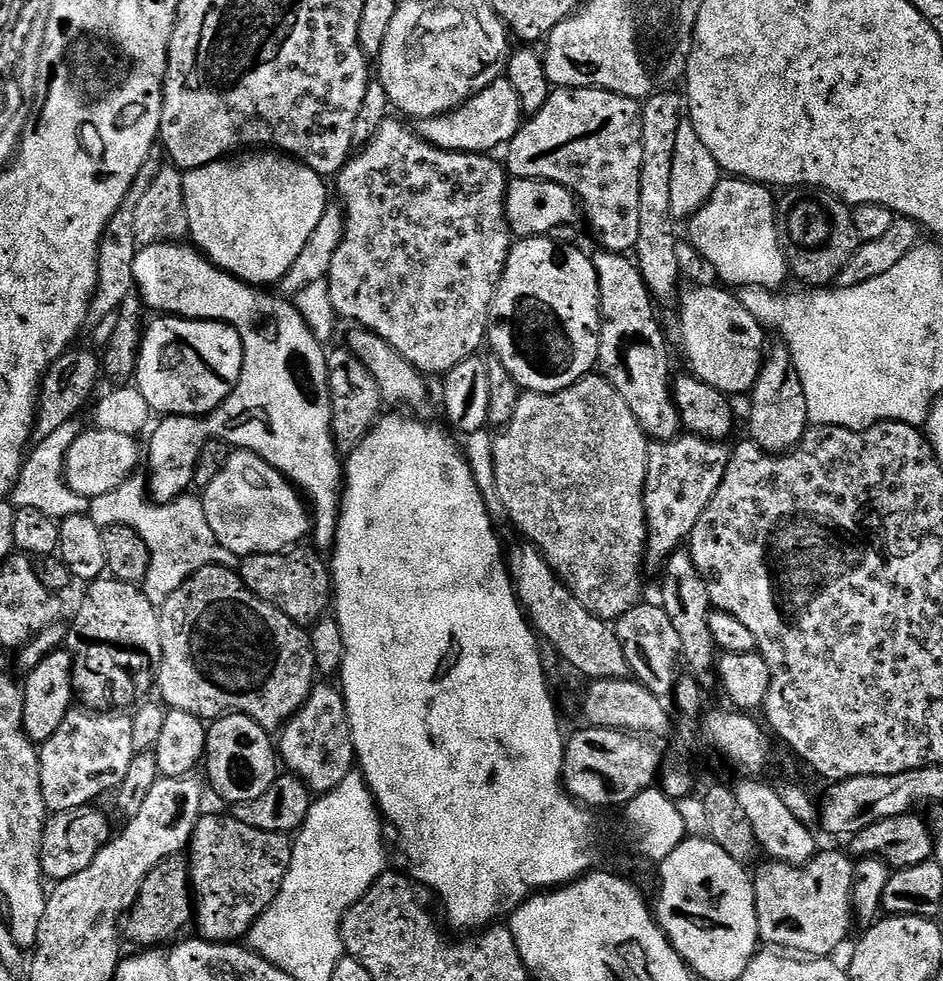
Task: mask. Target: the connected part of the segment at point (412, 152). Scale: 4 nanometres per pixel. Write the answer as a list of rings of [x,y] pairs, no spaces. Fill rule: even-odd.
[[[403,119],[400,120],[384,120],[382,126],[378,126],[378,134],[374,134],[374,138],[370,138],[370,142],[363,145],[334,177],[334,192],[335,195],[336,192],[340,195],[339,203],[344,209],[344,233],[342,242],[338,242],[338,250],[334,250],[334,262],[330,262],[326,279],[330,286],[330,302],[334,302],[334,310],[341,321],[349,320],[349,325],[378,334],[378,338],[390,342],[390,346],[394,346],[394,350],[398,350],[398,354],[402,354],[402,358],[406,358],[410,366],[429,377],[440,378],[454,370],[458,362],[466,362],[481,351],[480,347],[485,347],[490,306],[508,261],[508,252],[514,243],[508,219],[504,216],[504,198],[508,193],[510,180],[506,175],[505,165],[501,161],[499,164],[498,161],[492,160],[496,158],[491,155],[442,150],[426,142],[411,127],[407,128]]]

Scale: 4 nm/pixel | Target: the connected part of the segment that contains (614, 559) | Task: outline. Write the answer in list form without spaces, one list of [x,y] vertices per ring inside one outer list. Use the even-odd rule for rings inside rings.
[[[589,374],[574,382],[566,390],[557,392],[524,392],[514,410],[514,418],[505,428],[499,429],[496,441],[492,444],[492,480],[496,483],[496,496],[502,507],[508,511],[512,524],[521,532],[523,539],[532,544],[544,555],[545,562],[556,571],[556,577],[600,620],[615,622],[626,610],[641,603],[640,591],[644,588],[644,568],[648,550],[648,527],[644,517],[644,482],[648,445],[650,438],[642,430],[638,418],[630,414],[630,406],[622,399],[622,394],[600,374]]]

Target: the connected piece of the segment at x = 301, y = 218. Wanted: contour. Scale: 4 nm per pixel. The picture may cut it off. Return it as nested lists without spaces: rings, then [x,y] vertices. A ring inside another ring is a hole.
[[[248,150],[243,154],[233,155],[231,158],[216,160],[213,164],[207,164],[201,168],[193,168],[184,172],[184,202],[186,204],[186,218],[188,219],[188,236],[198,247],[201,248],[203,255],[212,263],[217,264],[223,272],[228,272],[231,276],[236,276],[245,284],[253,286],[276,286],[284,279],[285,274],[290,270],[290,266],[294,266],[294,262],[298,258],[298,254],[302,254],[302,250],[306,246],[306,242],[310,238],[310,234],[314,234],[318,222],[322,218],[322,214],[330,206],[328,200],[328,192],[330,196],[330,188],[326,185],[325,177],[320,176],[310,166],[300,163],[299,160],[287,155],[281,154],[276,150]]]

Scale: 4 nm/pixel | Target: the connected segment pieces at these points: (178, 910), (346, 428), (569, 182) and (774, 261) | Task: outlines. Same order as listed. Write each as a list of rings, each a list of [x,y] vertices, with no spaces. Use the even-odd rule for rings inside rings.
[[[177,854],[158,862],[154,870],[142,882],[138,898],[122,921],[125,941],[137,944],[137,949],[152,950],[173,941],[178,932],[194,920],[194,893],[190,879],[190,860],[187,855]]]
[[[340,346],[327,353],[328,357],[328,389],[332,403],[332,437],[336,443],[336,451],[346,458],[363,440],[368,429],[380,419],[382,415],[382,401],[378,382],[362,366],[360,359]],[[381,408],[381,409],[380,409]]]
[[[556,88],[549,91],[546,106],[538,110],[535,116],[525,119],[521,123],[520,129],[516,132],[516,137],[506,145],[508,160],[506,168],[513,177],[522,180],[549,180],[555,184],[561,184],[571,190],[576,197],[579,207],[582,209],[582,216],[588,219],[588,224],[592,227],[592,236],[600,243],[599,247],[606,252],[619,252],[628,254],[635,249],[638,242],[638,178],[642,174],[642,122],[640,121],[641,105],[635,100],[619,96],[613,92],[607,92],[601,88]]]
[[[724,178],[687,221],[688,236],[697,254],[725,280],[725,285],[776,290],[784,279],[789,279],[788,260],[778,238],[776,200],[771,194],[755,180]]]

